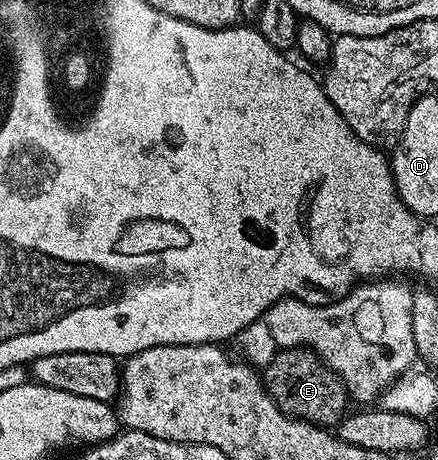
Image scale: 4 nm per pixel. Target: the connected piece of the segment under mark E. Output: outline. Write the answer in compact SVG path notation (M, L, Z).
M310 348L279 349L275 358L262 369L262 379L264 388L270 394L270 398L274 398L278 410L282 410L287 416L292 416L295 420L305 420L308 424L315 424L317 428L331 429L343 420L349 411L348 387L340 381L338 374L334 370L330 370L328 365Z

